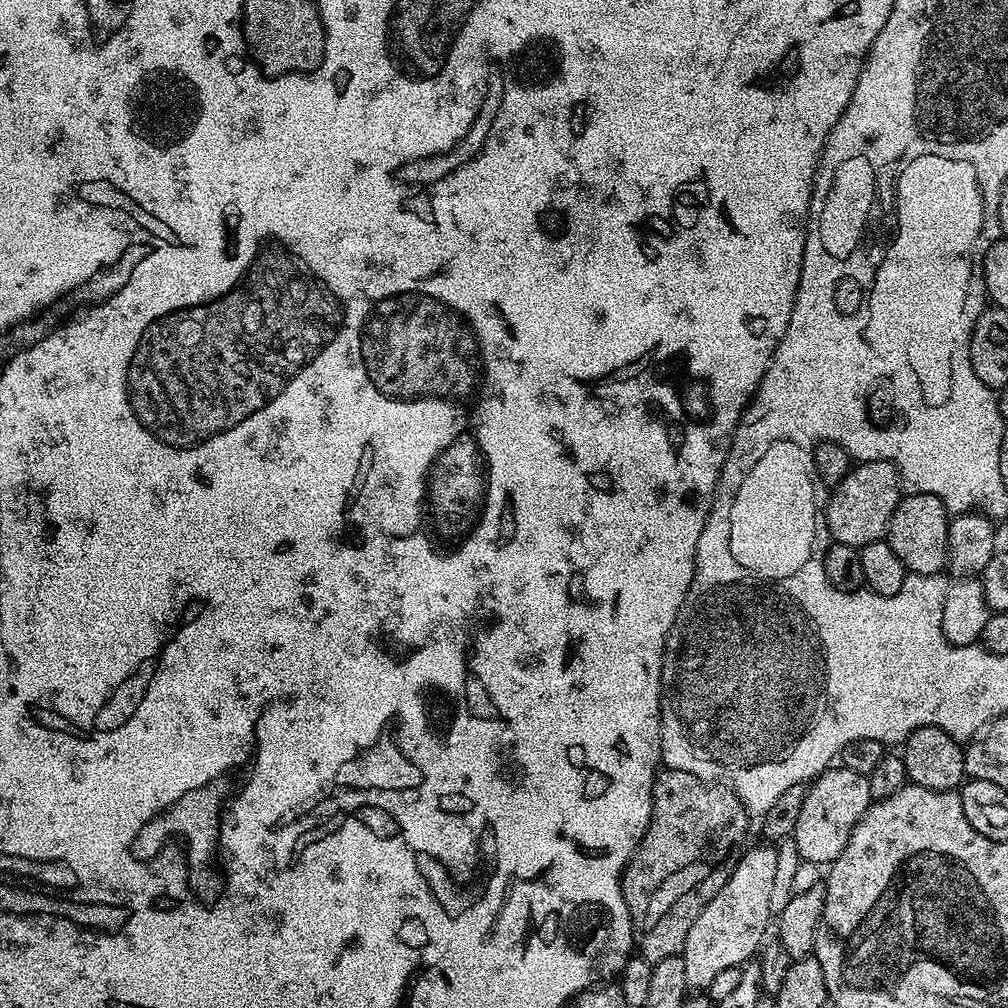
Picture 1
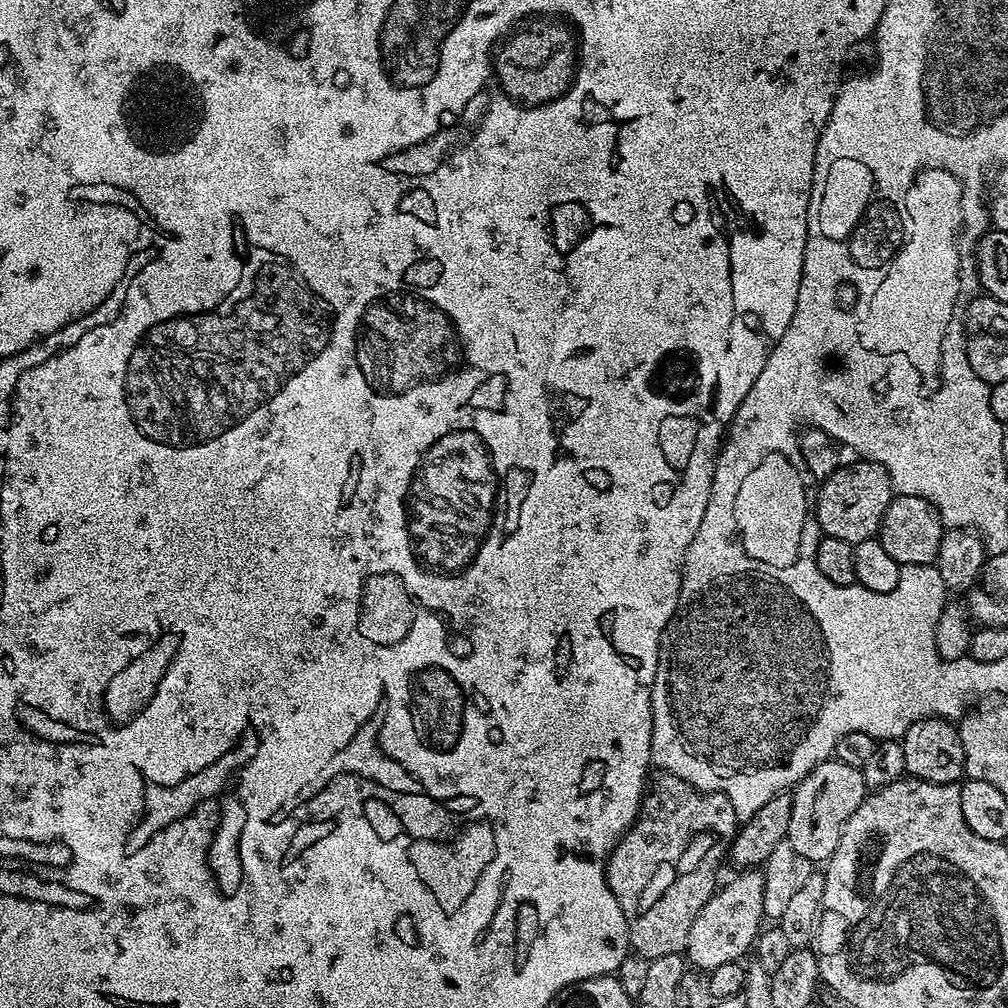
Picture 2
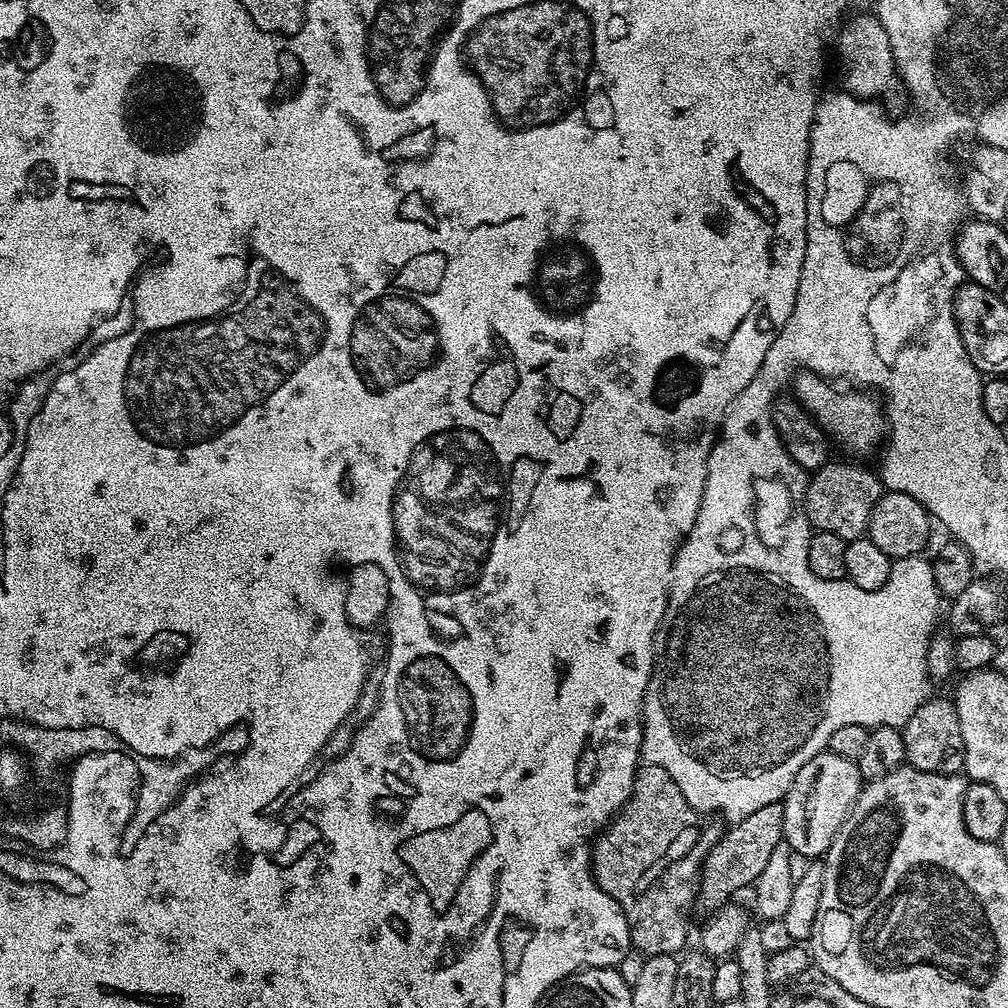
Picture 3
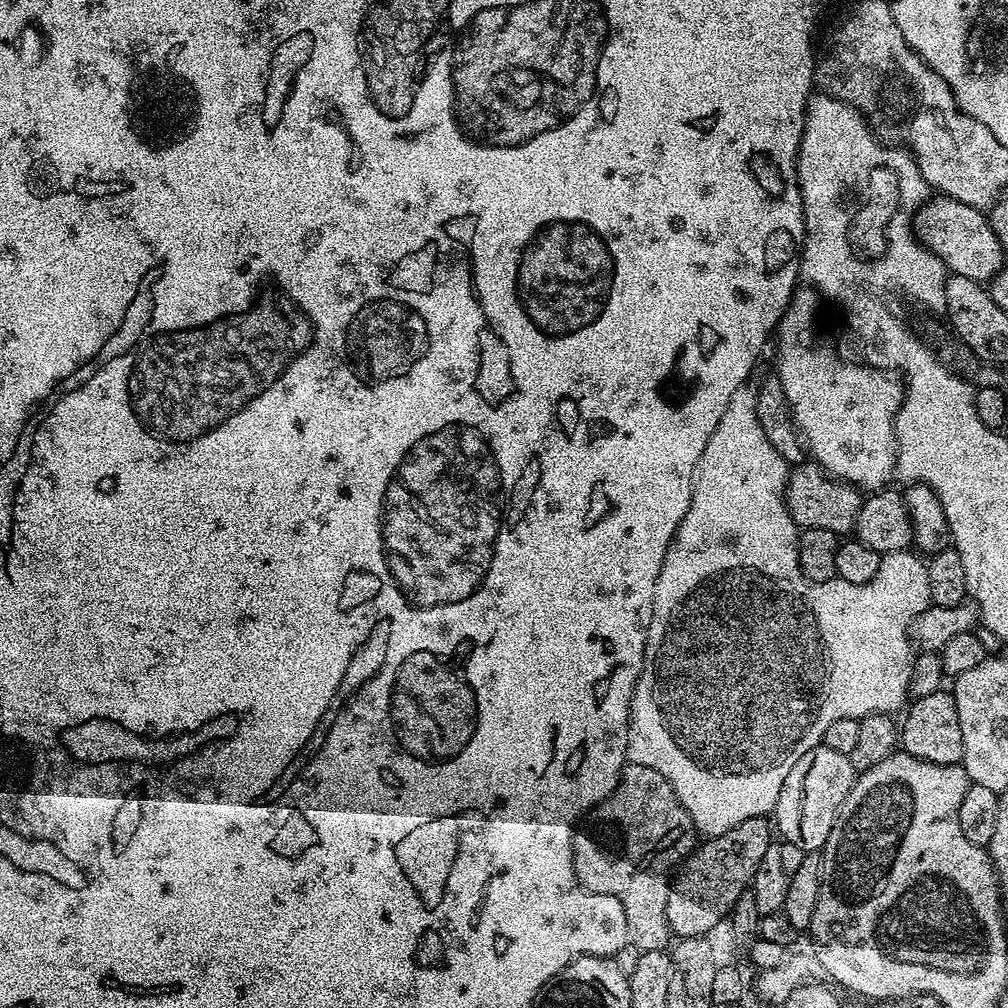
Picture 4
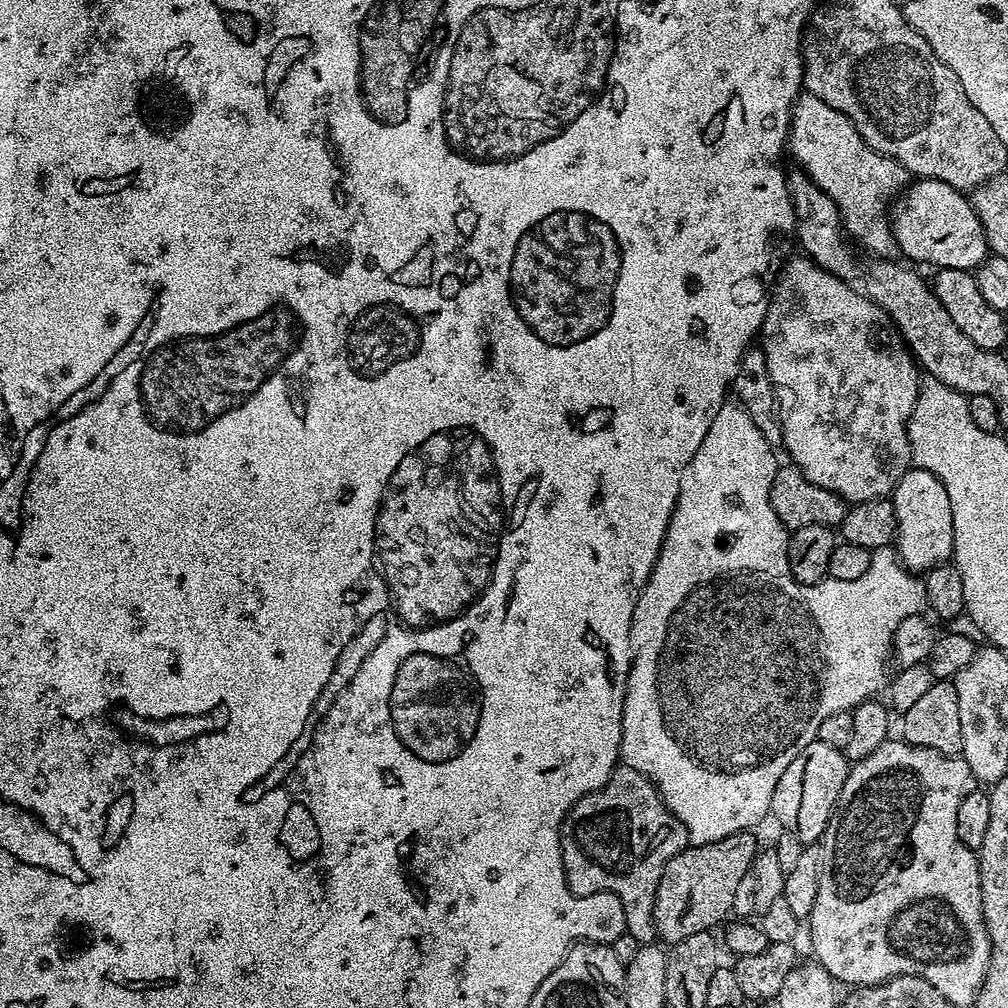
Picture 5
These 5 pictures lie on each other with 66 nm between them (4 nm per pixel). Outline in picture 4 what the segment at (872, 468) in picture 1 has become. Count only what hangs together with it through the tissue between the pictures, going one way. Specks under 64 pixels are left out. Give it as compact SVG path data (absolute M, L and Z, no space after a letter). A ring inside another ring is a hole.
M805 462L795 465L789 471L788 484L784 487L784 501L797 529L813 528L843 534L851 533L855 529L858 510L862 503L862 492L851 484L835 480L819 464Z

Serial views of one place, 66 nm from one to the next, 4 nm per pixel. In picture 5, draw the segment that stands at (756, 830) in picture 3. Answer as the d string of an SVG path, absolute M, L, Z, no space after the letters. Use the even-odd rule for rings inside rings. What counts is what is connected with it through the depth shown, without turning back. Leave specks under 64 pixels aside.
M751 831L739 832L718 838L718 842L694 844L666 862L654 898L656 935L665 945L677 944L690 934L712 932L715 924L723 925L729 919L734 893L756 860L758 845L752 835Z

